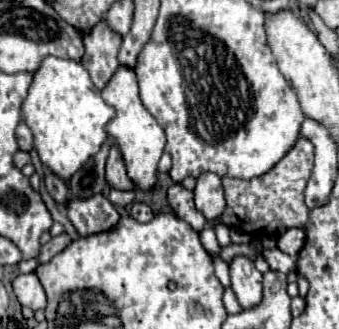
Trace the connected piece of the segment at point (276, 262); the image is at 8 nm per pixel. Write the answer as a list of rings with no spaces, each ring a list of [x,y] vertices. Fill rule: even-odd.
[[[275,247],[275,249],[265,249],[265,251],[263,251],[263,257],[267,259],[269,267],[275,269],[275,271],[281,271],[281,273],[291,273],[291,271],[295,271],[297,255],[287,255],[287,253],[283,253],[279,247]]]

